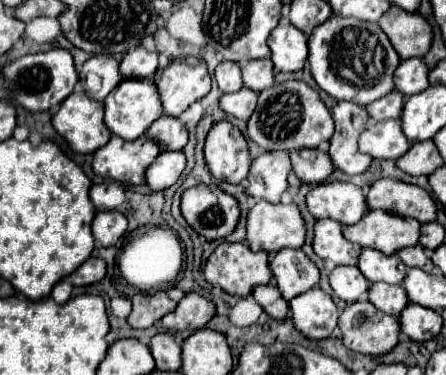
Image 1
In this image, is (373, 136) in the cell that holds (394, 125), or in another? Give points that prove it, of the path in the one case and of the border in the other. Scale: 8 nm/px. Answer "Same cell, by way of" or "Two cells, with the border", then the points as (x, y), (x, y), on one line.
Same cell, by way of (374, 139)

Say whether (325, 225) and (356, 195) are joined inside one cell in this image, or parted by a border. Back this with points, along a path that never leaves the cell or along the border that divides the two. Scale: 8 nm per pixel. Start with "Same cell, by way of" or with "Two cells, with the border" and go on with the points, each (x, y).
Two cells, with the border (318, 221), (321, 220), (323, 215), (327, 215)

